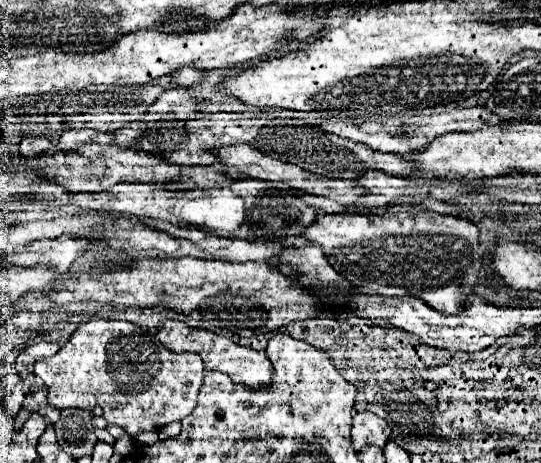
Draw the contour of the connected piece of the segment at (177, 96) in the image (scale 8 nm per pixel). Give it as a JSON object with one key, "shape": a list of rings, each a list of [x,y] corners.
{"shape":[[[181,87],[165,91],[146,109],[148,113],[174,113],[180,115],[180,119],[189,118],[198,111],[200,104],[191,97],[188,88]]]}

